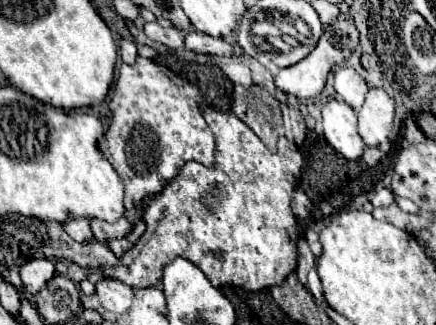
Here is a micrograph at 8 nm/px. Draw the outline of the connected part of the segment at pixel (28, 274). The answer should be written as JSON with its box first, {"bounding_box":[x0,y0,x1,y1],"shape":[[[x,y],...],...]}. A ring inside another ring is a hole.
{"bounding_box":[20,259,56,295],"shape":[[[30,259],[20,267],[20,277],[26,293],[36,295],[56,275],[54,263],[48,259]]]}

